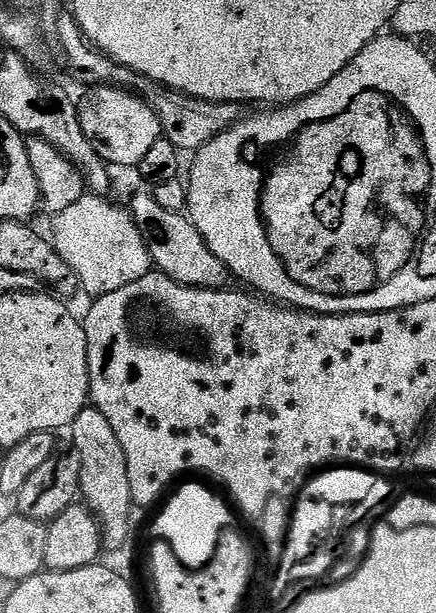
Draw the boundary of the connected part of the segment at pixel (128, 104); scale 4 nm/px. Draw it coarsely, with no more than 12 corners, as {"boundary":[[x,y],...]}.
{"boundary":[[118,86],[77,107],[110,167],[140,167],[163,137],[159,116]]}

